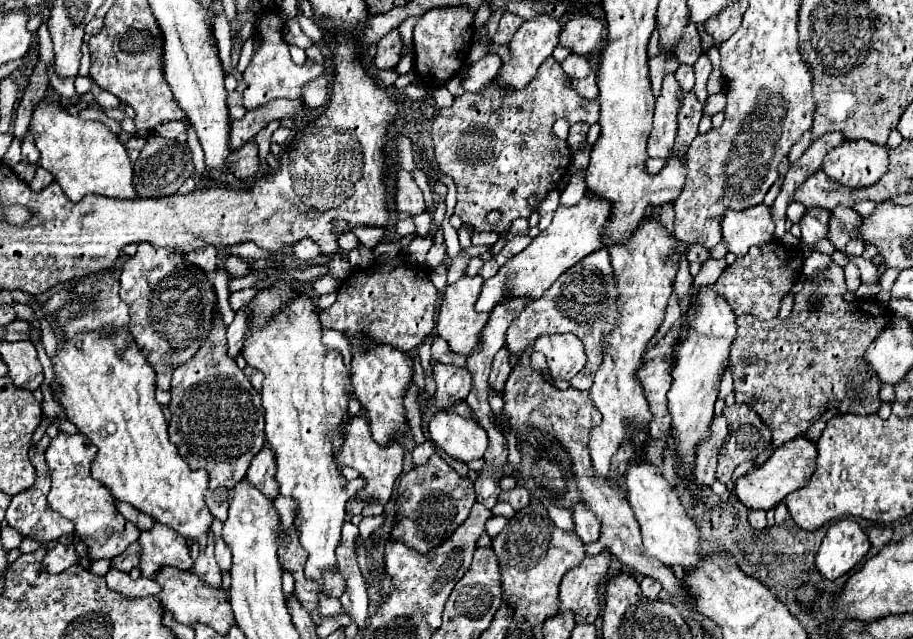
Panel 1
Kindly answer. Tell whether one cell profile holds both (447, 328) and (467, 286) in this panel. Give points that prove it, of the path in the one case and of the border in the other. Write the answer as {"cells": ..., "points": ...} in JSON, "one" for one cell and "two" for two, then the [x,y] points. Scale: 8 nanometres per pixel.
{"cells":"one","points":[[455,308]]}

